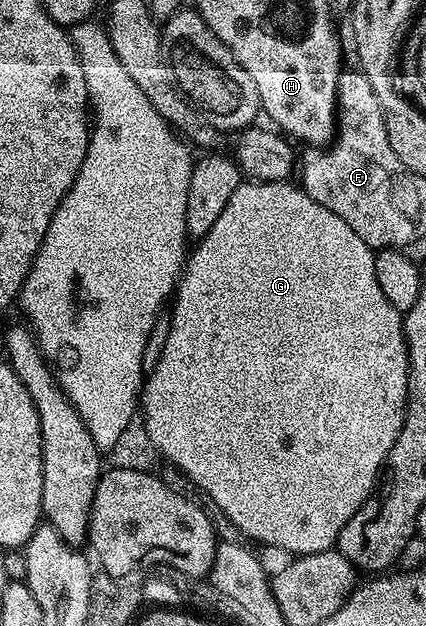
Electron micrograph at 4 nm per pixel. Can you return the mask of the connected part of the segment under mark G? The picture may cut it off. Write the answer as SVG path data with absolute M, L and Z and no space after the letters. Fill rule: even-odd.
M83 24L72 33L78 60L84 67L86 95L92 110L90 142L84 155L84 165L80 167L60 207L56 207L56 215L52 215L52 223L48 223L48 231L22 284L20 306L23 315L27 317L25 320L29 328L33 329L40 351L54 370L54 378L58 380L64 395L68 395L73 405L80 406L80 419L84 419L99 450L110 451L116 447L117 439L136 417L134 412L138 409L138 396L142 393L144 380L144 343L148 343L154 321L163 312L166 281L176 280L183 271L174 297L174 309L169 314L170 329L168 343L164 343L164 355L160 355L160 363L156 363L153 373L148 377L150 386L142 393L142 401L146 404L144 424L152 443L163 458L166 456L184 476L190 477L196 488L203 489L214 500L213 508L224 511L224 515L228 515L228 519L232 519L232 523L236 523L236 527L247 538L251 537L262 545L271 545L274 549L290 553L286 555L319 553L329 549L337 542L344 523L352 519L361 505L371 500L380 481L380 470L385 466L392 443L396 443L396 435L400 435L406 414L410 364L406 336L402 330L403 314L392 307L388 299L384 299L384 291L380 291L380 283L376 283L375 250L364 243L364 239L360 239L360 235L356 235L356 231L352 231L352 227L348 227L340 215L332 215L328 207L320 207L320 203L316 203L316 199L312 199L297 184L290 181L250 179L232 191L232 199L228 199L228 207L224 207L220 219L212 223L212 231L200 238L195 244L198 246L194 251L191 250L186 260L178 257L180 261L174 261L164 257L156 261L154 257L160 257L160 253L154 255L154 233L162 235L172 227L186 227L184 215L187 211L187 185L190 182L192 157L186 154L187 146L179 140L175 130L166 124L156 107L148 103L148 95L144 95L144 91L140 91L140 87L136 87L135 81L128 76L128 71L124 71L116 51L112 51L110 34L105 28L98 26L97 29L90 24ZM154 145L162 145L162 153L166 153L166 157L170 157L170 165L174 165L174 169L162 169L162 177L156 177L154 173Z

